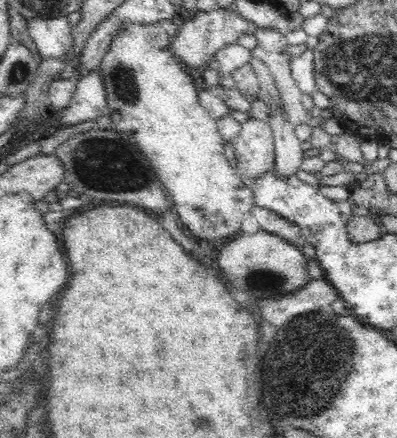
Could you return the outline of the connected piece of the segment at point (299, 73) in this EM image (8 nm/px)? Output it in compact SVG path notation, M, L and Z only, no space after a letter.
M308 35L306 39L306 50L300 55L293 56L290 61L292 77L295 79L297 88L302 93L311 95L316 91L317 85L314 75L314 47L317 46L319 37Z

